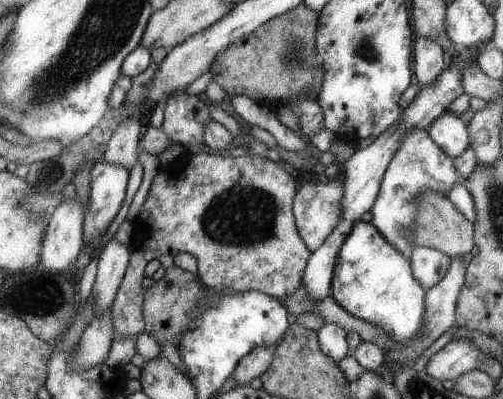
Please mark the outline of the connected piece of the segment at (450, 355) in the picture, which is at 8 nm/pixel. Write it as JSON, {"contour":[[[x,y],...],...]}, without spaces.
{"contour":[[[455,339],[447,343],[443,349],[437,351],[431,357],[424,371],[430,377],[437,379],[437,381],[443,382],[449,380],[453,382],[461,377],[463,373],[477,369],[478,356],[481,352],[482,350],[471,339]]]}

